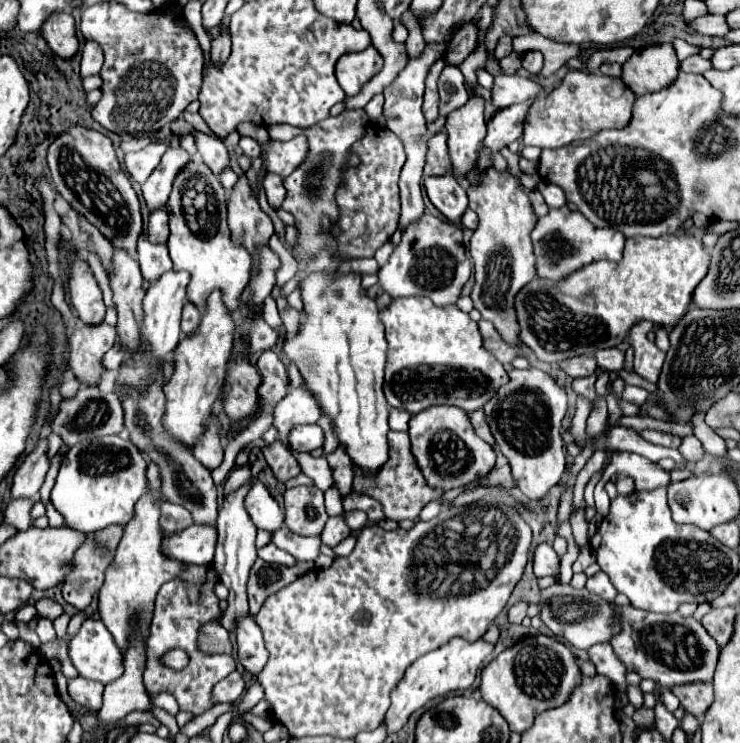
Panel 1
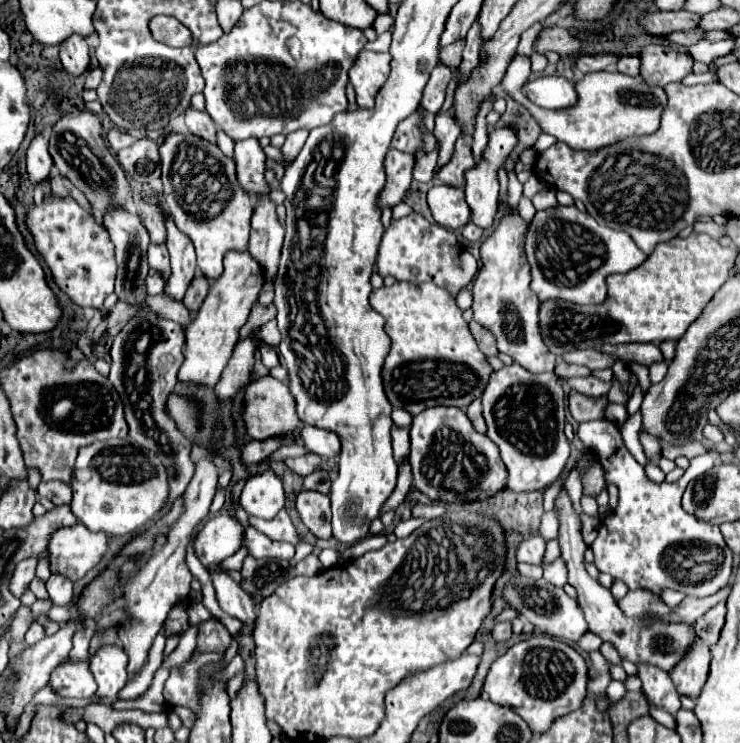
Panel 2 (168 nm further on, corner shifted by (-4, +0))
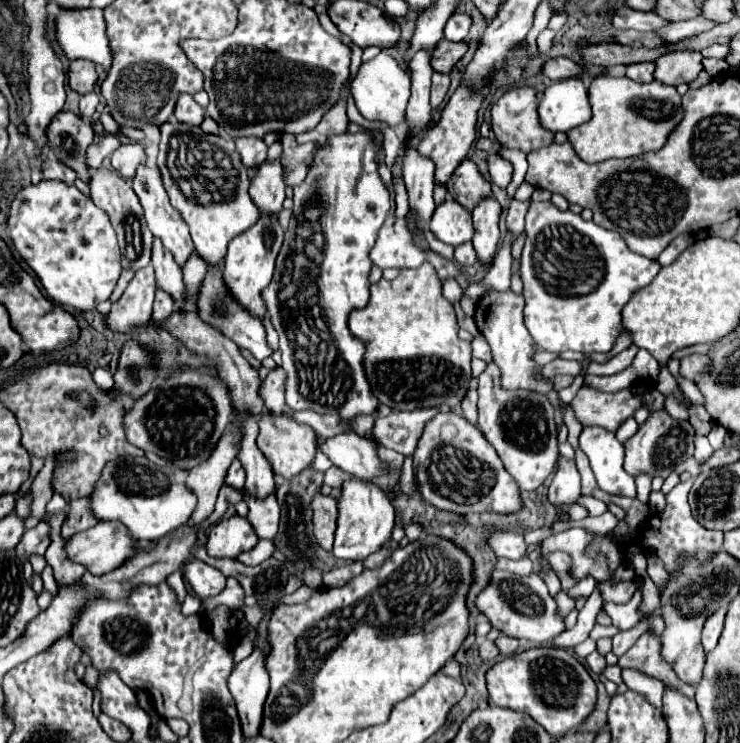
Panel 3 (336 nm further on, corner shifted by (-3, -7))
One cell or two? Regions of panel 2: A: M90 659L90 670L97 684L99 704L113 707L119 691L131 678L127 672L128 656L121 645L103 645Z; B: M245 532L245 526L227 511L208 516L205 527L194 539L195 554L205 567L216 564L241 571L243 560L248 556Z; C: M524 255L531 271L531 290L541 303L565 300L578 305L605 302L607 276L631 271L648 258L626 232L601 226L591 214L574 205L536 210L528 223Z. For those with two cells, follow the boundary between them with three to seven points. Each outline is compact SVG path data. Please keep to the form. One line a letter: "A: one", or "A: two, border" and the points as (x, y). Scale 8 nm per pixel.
A: one
B: two, border (243, 542), (234, 553), (226, 557), (219, 564)
C: one

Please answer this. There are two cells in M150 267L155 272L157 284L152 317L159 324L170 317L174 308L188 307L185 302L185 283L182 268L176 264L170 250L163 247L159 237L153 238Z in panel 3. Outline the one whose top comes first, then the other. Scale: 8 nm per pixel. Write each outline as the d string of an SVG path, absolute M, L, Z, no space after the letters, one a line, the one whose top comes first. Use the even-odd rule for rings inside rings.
M159 237L153 238L150 267L155 272L157 286L174 296L174 308L187 308L182 268L176 264L170 250L163 247Z
M157 286L152 317L159 324L169 318L172 311L174 311L174 296Z

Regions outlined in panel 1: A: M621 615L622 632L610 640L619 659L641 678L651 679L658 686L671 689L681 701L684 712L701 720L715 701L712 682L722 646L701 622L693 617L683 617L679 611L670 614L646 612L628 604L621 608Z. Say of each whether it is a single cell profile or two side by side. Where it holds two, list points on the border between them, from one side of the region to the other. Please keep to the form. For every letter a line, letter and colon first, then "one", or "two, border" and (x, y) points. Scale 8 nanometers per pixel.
A: two, border (711, 683), (683, 683), (671, 689)

